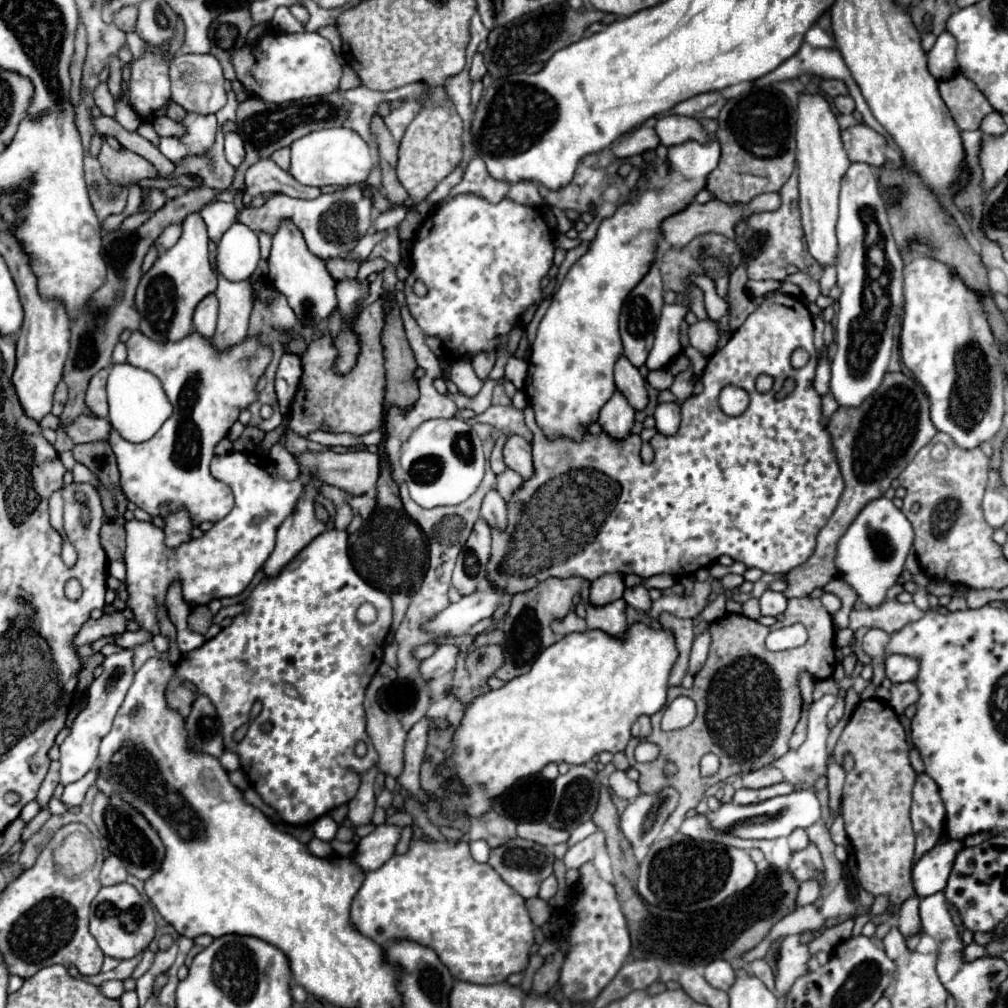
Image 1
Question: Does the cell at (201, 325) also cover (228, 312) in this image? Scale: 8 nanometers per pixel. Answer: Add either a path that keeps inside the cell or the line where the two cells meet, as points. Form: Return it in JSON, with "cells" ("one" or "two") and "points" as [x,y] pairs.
{"cells":"two","points":[[211,340],[211,337],[213,337],[213,335],[215,334],[216,324],[218,321],[218,299],[217,297],[215,297],[215,294]]}

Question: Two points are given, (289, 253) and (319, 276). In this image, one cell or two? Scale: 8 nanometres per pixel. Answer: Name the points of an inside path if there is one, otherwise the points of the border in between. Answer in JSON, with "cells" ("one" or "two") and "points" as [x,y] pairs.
{"cells":"one","points":[[312,275]]}

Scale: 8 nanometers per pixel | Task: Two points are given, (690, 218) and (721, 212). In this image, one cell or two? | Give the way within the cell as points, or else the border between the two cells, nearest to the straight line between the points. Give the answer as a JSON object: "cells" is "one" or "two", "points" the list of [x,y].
{"cells":"one","points":[[705,217]]}

